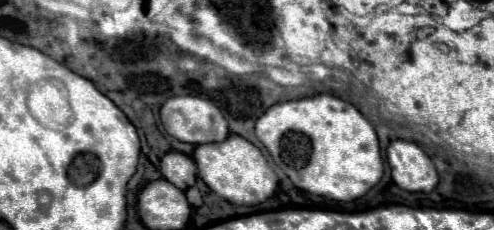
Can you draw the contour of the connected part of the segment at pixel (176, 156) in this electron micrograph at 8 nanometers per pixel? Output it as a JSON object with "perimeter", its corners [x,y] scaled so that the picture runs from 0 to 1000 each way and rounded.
{"perimeter":[[[340,657],[324,691],[324,752],[360,822],[381,822],[397,796],[397,709],[385,674],[364,657]]]}

